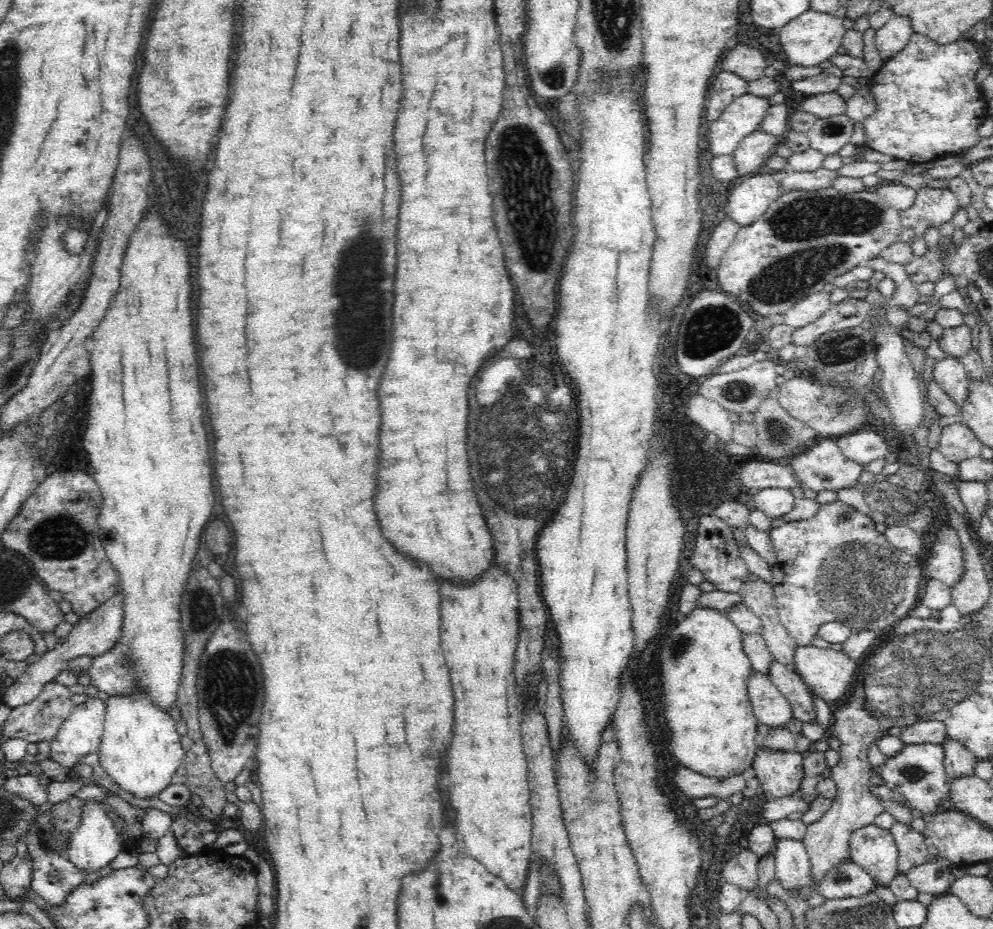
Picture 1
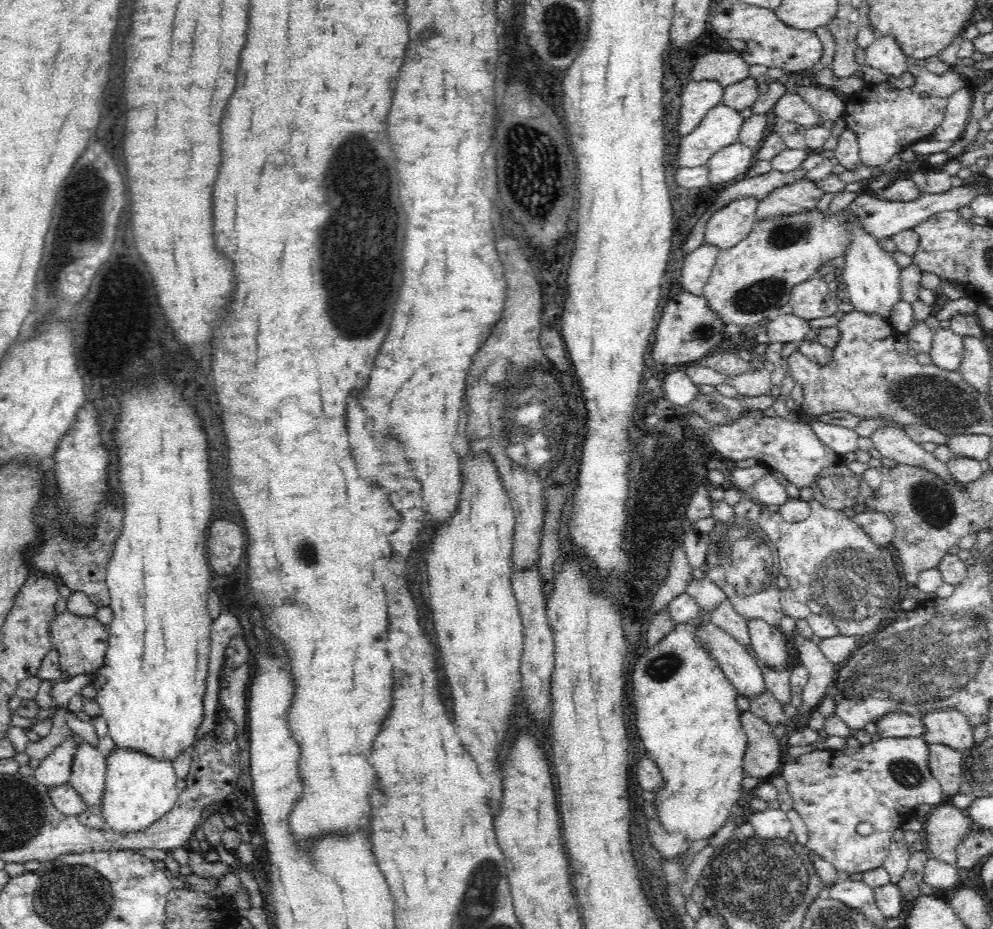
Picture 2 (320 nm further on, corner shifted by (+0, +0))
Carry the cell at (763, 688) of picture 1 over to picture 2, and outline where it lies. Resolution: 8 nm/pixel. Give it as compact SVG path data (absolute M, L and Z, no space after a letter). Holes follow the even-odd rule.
M703 620L700 635L728 682L741 696L756 698L766 692L763 673L756 663L757 659L754 659L746 651L746 647L740 645L728 631L720 629L712 621Z

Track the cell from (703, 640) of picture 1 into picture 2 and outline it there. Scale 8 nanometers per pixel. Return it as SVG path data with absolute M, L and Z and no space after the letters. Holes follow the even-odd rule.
M696 619L676 624L671 631L664 635L664 638L646 649L646 652L636 662L634 670L632 670L632 688L634 689L632 690L632 698L634 698L634 706L636 706L636 728L638 728L638 734L644 742L644 746L646 746L646 755L656 762L656 766L660 768L662 778L664 778L664 784L655 792L655 798L653 799L658 820L664 825L665 832L681 832L687 836L690 843L714 836L717 830L720 830L720 827L731 817L738 798L743 792L742 781L746 776L743 769L743 758L747 749L747 734L741 722L740 714L742 714L742 711L740 711L736 702L739 692L728 682L724 672L719 667L719 663L706 649L706 643L702 641L702 635L700 635L702 621L702 619Z

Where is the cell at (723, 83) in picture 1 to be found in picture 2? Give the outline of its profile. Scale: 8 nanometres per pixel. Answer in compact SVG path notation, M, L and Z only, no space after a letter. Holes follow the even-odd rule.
M690 80L686 84L686 88L682 90L682 108L680 108L680 120L678 120L678 128L676 133L678 136L684 137L691 134L702 120L704 116L708 114L710 109L714 109L718 104L722 103L724 96L724 87L720 87L720 84L715 81L694 81Z

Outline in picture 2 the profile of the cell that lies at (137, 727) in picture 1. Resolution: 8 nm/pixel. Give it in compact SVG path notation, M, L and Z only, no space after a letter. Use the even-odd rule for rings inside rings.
M118 747L105 759L106 782L100 816L116 831L140 831L172 811L181 793L181 784L170 759L154 757L132 747Z

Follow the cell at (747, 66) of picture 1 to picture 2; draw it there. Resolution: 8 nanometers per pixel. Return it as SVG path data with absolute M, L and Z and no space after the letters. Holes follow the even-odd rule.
M708 52L694 62L690 80L715 81L720 87L726 87L748 78L748 68L750 66L738 52Z

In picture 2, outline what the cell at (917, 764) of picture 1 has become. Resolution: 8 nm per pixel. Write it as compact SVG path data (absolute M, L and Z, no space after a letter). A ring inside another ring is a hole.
M877 737L877 740L855 749L846 744L842 750L816 749L788 759L781 775L784 776L788 792L793 798L793 809L799 812L806 824L810 842L805 846L810 848L809 852L824 856L828 862L834 864L837 871L842 872L865 873L882 866L893 842L892 832L903 826L906 812L914 812L914 808L920 804L930 804L933 808L942 804L944 791L929 769L928 745L923 737ZM863 822L872 825L873 833L862 836L856 831L856 827Z

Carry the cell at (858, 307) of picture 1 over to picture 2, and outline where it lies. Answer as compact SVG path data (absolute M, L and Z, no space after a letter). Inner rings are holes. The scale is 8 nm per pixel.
M794 313L780 314L775 320L766 320L767 335L770 343L800 344L808 336L811 326L808 321Z

